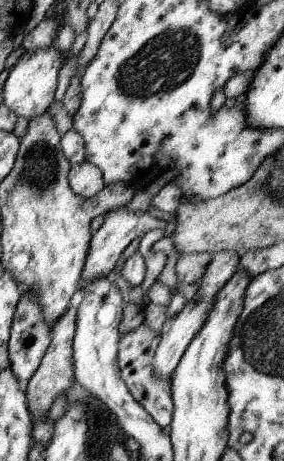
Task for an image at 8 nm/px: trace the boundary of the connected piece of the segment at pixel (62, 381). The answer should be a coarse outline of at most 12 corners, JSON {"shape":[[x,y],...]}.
{"shape":[[77,302],[50,325],[53,341],[28,382],[33,417],[73,387]]}

